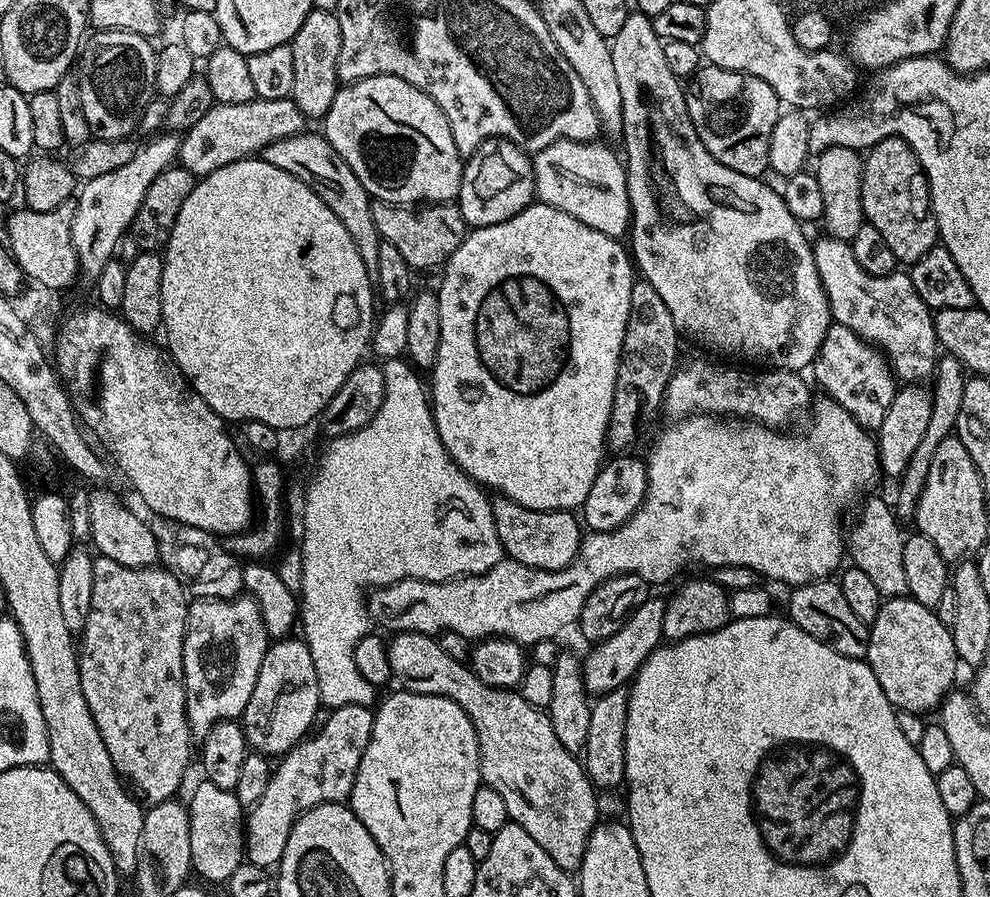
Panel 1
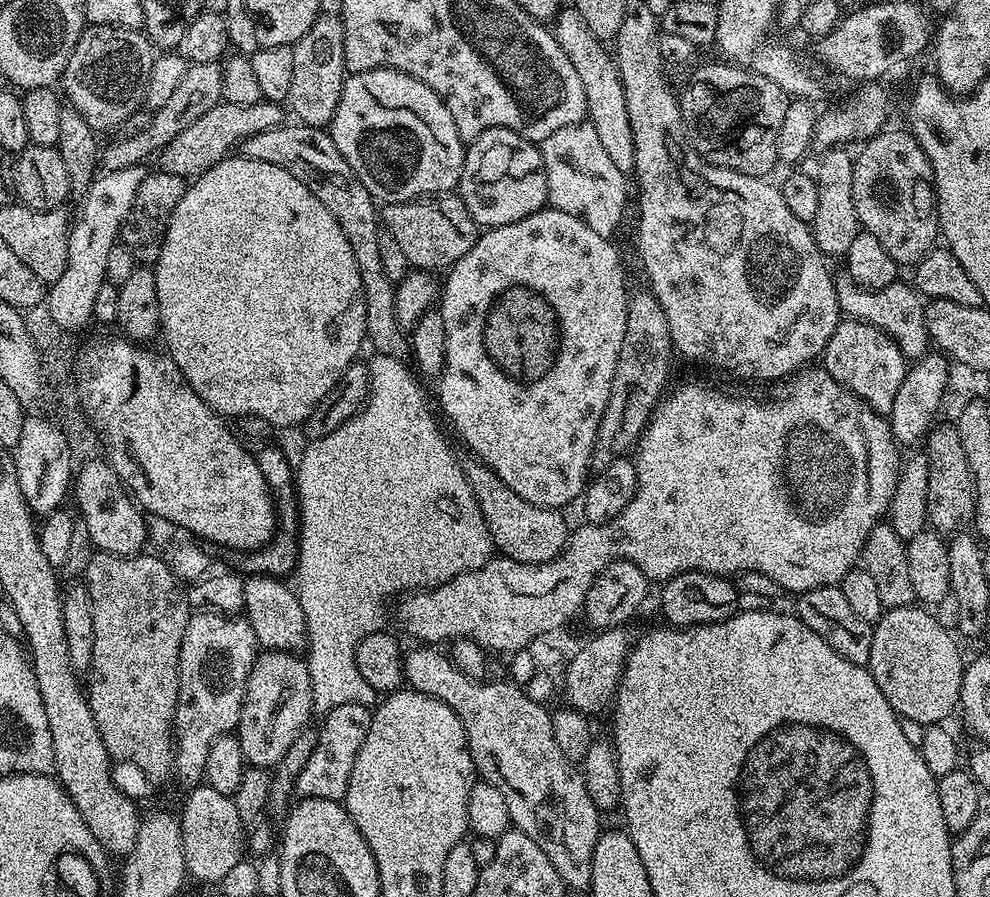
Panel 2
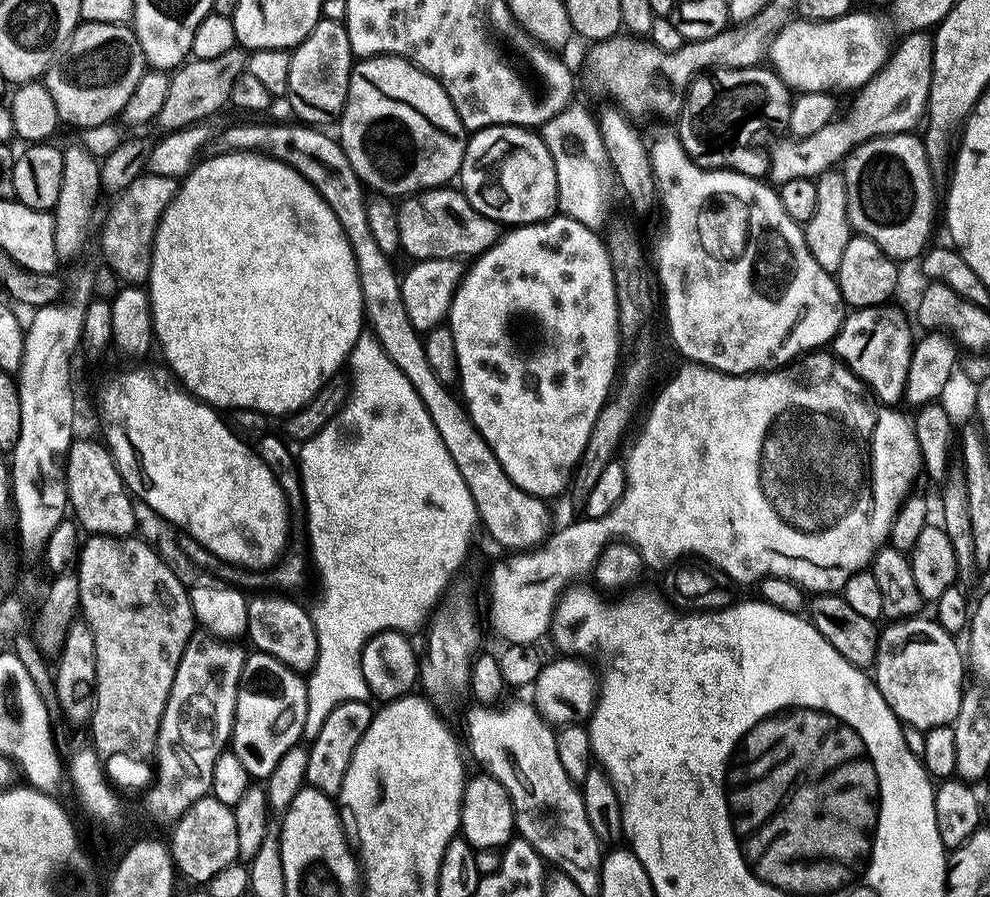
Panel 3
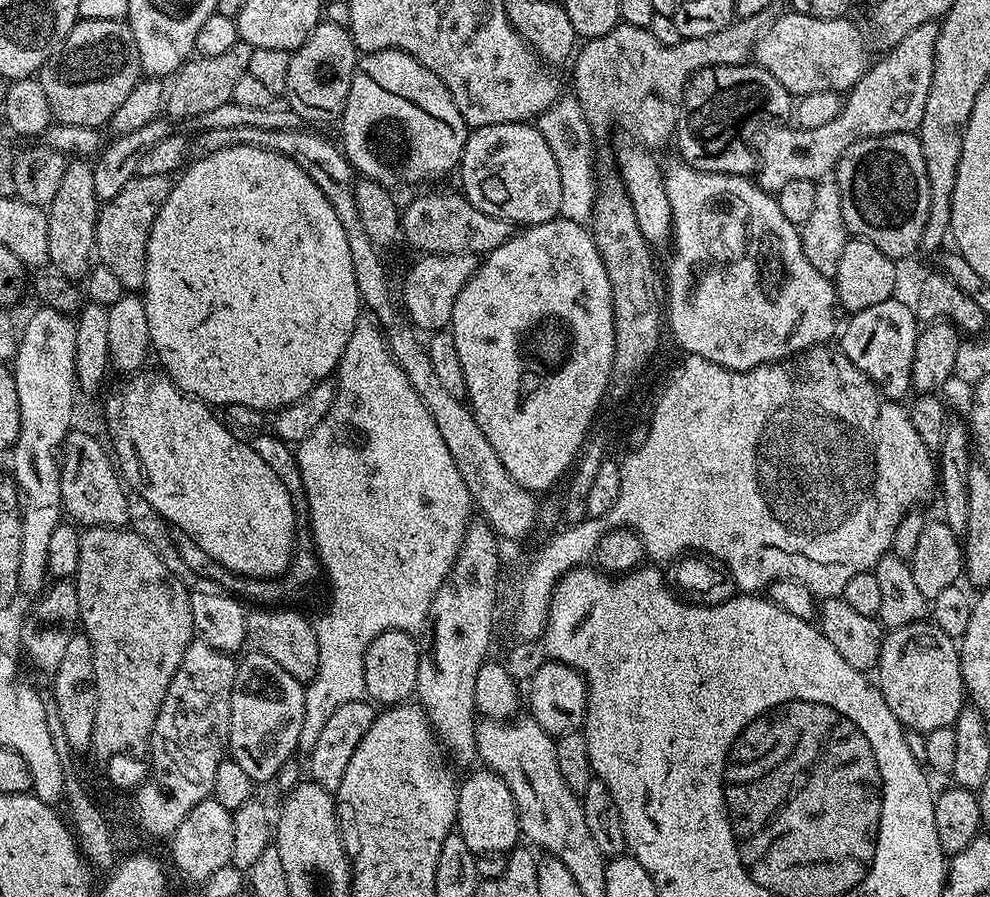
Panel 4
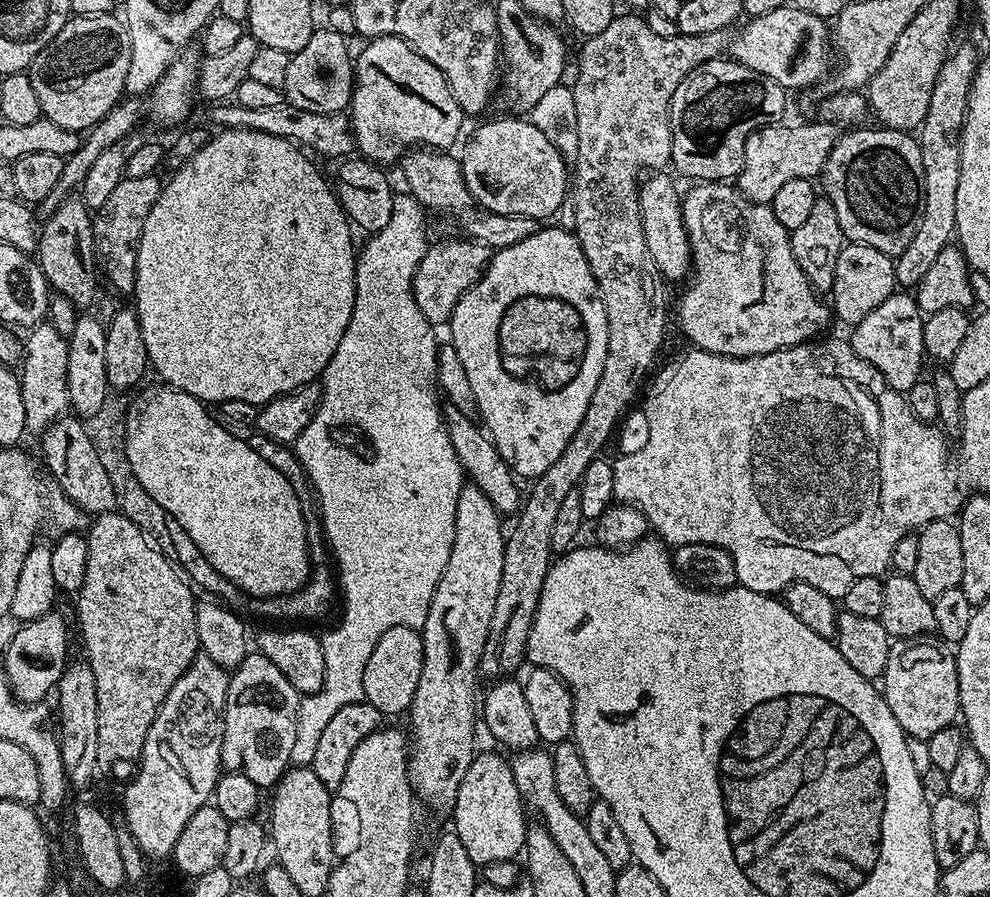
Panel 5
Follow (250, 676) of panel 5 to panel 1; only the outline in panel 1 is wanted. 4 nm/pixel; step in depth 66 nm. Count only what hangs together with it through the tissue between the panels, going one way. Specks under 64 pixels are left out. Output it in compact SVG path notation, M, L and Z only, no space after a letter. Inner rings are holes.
M280 638L269 643L262 658L262 666L258 666L254 694L250 694L250 702L246 702L242 717L249 749L263 752L269 758L283 756L305 739L317 723L316 711L322 708L318 694L318 674L314 674L314 658L310 658L310 650L303 639L292 639Z

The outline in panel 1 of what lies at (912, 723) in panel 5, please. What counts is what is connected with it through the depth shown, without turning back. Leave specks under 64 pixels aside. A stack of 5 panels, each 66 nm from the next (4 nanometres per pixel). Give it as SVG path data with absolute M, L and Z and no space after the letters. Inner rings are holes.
M908 596L885 599L868 630L866 663L874 670L874 678L878 678L878 686L882 686L882 694L893 708L928 714L931 708L939 709L955 685L958 659L951 627L942 623L933 609Z

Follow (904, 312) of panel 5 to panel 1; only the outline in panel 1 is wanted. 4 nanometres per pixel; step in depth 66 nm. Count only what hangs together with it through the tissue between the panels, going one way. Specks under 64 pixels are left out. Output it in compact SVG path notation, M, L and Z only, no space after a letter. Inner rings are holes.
M834 322L829 326L816 359L810 365L810 372L824 387L823 395L838 402L838 406L849 412L863 428L879 430L882 418L886 418L890 410L890 402L894 402L896 397L898 381L888 359L875 344L854 334L854 330Z

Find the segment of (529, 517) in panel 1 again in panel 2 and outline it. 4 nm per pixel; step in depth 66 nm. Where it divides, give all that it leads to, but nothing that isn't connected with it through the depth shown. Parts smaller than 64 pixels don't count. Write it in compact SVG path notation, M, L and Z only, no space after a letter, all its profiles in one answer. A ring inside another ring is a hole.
M475 458L460 460L460 468L466 474L466 482L470 482L470 490L478 502L478 510L482 510L482 518L490 530L493 549L501 556L508 556L514 562L523 564L541 564L550 562L564 550L570 535L570 527L564 521L565 513L555 508L539 508L536 504L526 502L494 470Z

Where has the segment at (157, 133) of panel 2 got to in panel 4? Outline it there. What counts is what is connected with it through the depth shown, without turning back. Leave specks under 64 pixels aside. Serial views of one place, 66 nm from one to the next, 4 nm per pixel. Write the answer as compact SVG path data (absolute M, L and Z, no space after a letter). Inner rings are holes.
M237 42L230 46L230 50L217 54L215 58L205 56L189 58L177 72L172 73L170 83L167 85L163 107L167 119L172 122L175 120L187 122L198 114L206 114L206 110L215 110L217 106L231 104L234 86L243 76L248 75L252 49L251 44Z

